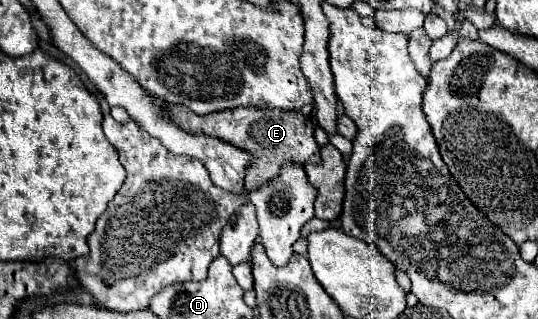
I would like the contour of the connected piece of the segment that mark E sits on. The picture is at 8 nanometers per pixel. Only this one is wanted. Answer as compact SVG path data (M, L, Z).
M169 104L169 118L173 122L181 124L179 128L183 128L185 132L217 136L221 140L229 140L231 144L251 152L253 164L249 166L247 176L245 176L247 192L259 188L265 180L271 180L273 176L277 176L285 162L321 164L319 144L315 142L315 136L313 136L315 122L309 116L303 116L299 110L297 112L281 112L281 110L267 110L267 108L257 110L253 106L245 106L245 108L233 108L233 110L225 110L225 112L213 112L213 114L199 116L199 114L193 114L185 106Z

